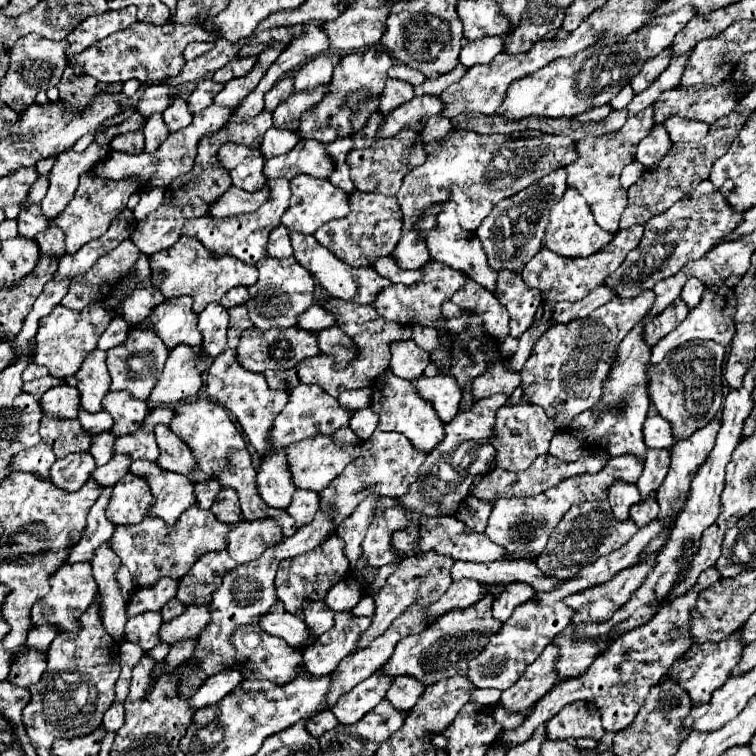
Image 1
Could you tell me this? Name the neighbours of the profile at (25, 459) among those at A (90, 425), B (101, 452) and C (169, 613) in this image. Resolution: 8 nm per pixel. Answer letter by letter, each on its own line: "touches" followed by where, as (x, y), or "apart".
A: apart
B: apart
C: apart

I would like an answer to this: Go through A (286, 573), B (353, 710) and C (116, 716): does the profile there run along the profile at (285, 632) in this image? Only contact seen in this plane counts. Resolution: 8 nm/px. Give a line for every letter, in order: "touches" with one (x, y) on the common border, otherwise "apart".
A: touches (289, 611)
B: apart
C: apart

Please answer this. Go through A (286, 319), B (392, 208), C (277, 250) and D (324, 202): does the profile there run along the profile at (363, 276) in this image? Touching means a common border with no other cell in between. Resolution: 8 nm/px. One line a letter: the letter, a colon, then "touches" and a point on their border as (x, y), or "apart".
A: touches (304, 267)
B: touches (338, 257)
C: touches (291, 243)
D: touches (302, 232)

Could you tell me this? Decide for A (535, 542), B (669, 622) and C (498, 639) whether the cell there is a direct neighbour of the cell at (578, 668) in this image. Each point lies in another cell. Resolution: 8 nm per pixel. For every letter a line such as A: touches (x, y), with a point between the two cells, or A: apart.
A: apart
B: touches (581, 673)
C: touches (561, 633)

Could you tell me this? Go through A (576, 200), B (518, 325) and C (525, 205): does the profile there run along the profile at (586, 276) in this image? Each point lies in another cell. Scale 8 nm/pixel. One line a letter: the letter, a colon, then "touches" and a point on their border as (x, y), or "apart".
A: touches (580, 256)
B: touches (531, 287)
C: touches (530, 259)

